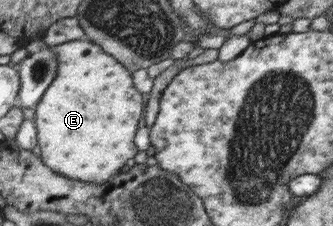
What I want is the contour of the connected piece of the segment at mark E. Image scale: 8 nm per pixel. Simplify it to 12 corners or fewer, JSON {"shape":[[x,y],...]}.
{"shape":[[90,39],[51,46],[41,158],[106,183],[138,155],[132,72]]}

